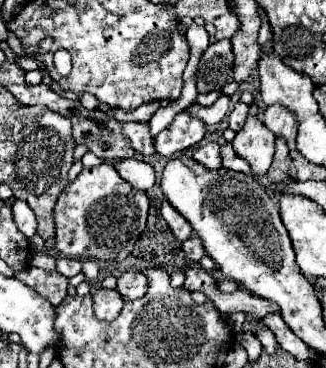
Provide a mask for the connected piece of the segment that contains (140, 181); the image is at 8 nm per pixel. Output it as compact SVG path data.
M136 158L120 160L120 162L116 162L116 170L136 190L150 192L154 186L154 180L156 180L154 170L150 164L142 162L142 160L136 160Z

